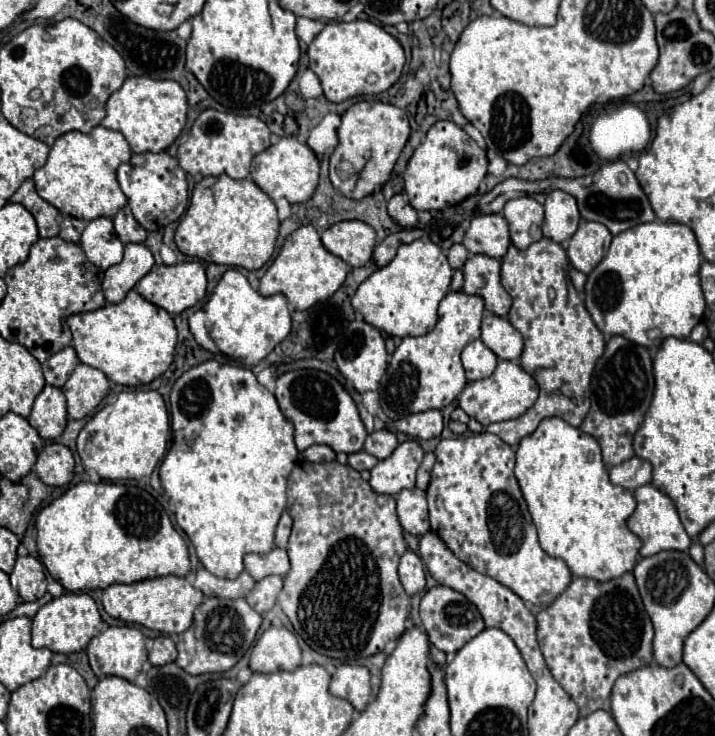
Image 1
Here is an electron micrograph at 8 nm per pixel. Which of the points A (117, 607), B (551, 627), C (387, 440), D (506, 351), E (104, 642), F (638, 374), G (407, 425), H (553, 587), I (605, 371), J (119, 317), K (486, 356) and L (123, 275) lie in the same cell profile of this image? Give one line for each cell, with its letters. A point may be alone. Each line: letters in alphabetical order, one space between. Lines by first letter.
A
B
C
D
E
F I
G
H
J
K
L

